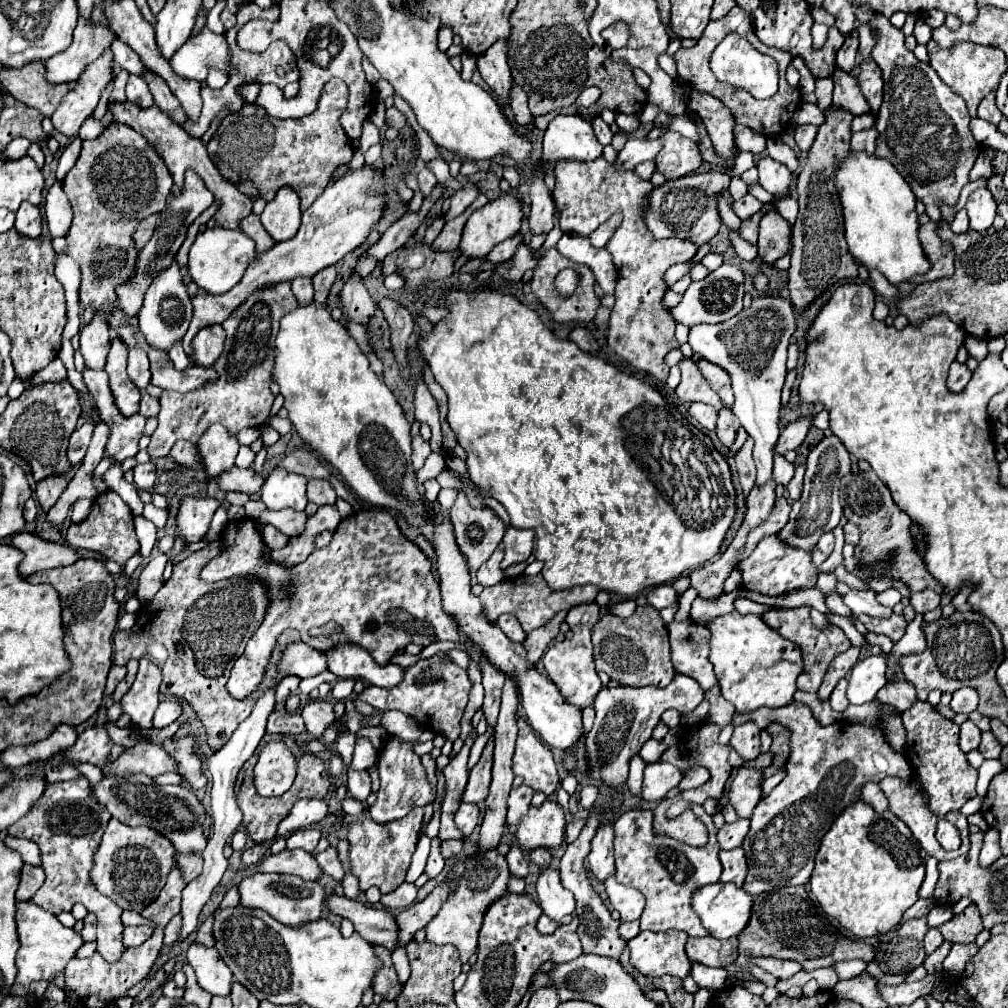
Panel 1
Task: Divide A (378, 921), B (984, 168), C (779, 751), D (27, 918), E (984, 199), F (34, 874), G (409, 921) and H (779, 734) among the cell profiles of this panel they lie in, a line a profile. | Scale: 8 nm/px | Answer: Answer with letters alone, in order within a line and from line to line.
A
B
C H
D
E
F
G

